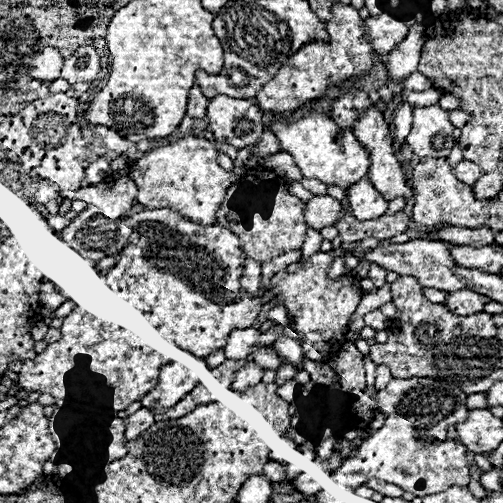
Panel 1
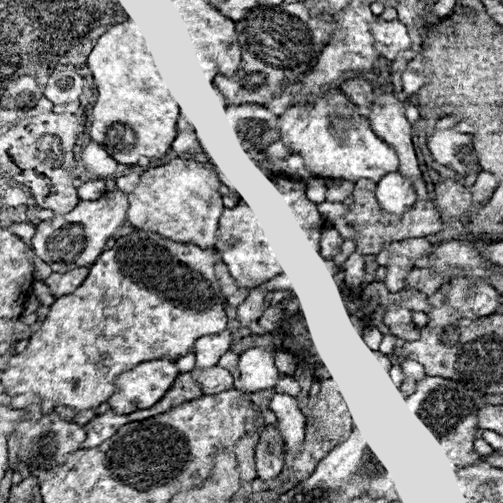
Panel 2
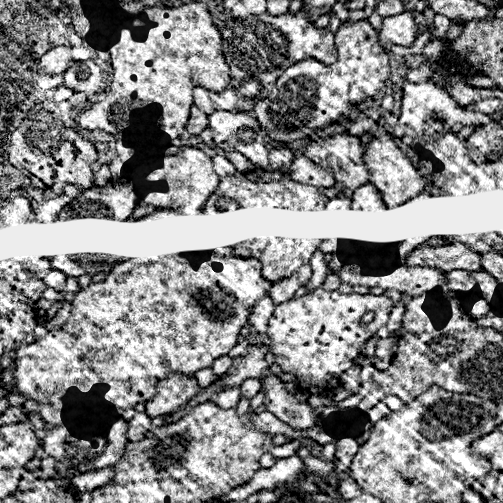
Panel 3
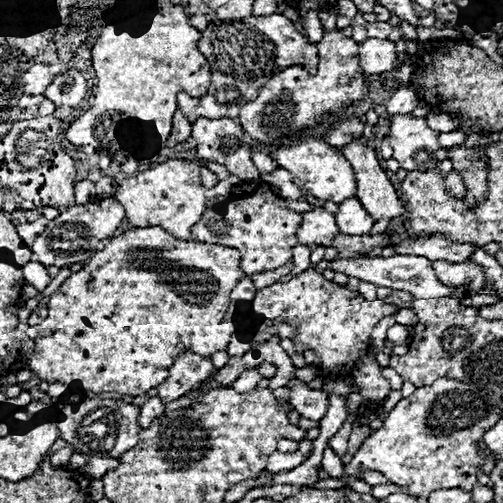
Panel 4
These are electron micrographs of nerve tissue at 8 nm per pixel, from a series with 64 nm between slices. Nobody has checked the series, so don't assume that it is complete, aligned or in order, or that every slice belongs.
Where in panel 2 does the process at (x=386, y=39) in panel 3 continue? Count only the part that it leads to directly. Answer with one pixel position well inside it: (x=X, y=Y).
(x=389, y=37)

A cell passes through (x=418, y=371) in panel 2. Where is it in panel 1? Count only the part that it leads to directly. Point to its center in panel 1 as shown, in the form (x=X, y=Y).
(x=383, y=372)

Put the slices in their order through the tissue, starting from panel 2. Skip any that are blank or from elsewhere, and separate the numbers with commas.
2, 1, 4, 3

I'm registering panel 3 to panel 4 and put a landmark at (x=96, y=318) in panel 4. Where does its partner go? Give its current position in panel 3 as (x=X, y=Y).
(x=114, y=327)

